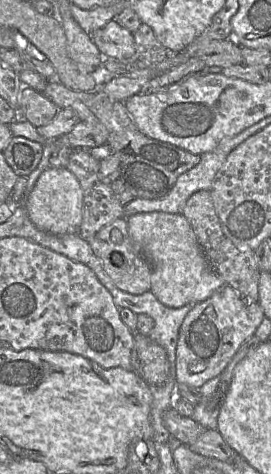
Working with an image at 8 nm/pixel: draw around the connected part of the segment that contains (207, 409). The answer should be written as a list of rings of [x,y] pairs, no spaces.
[[[220,375],[205,382],[200,387],[202,398],[194,405],[191,418],[205,427],[207,430],[218,430],[218,415],[221,403],[218,401],[218,385]]]

